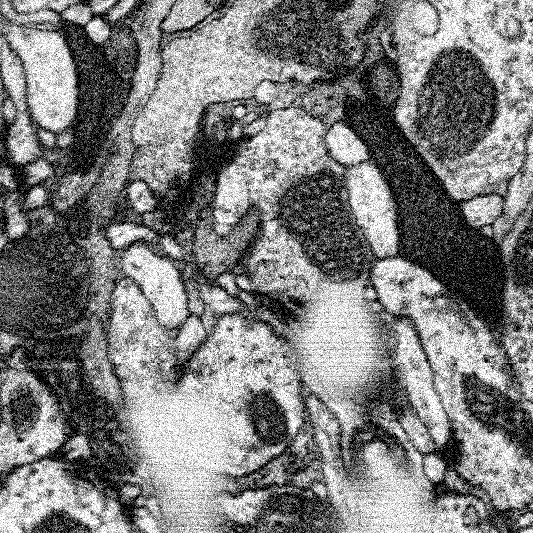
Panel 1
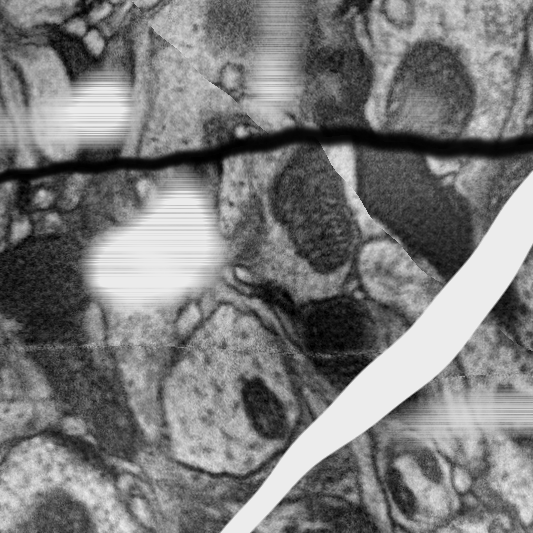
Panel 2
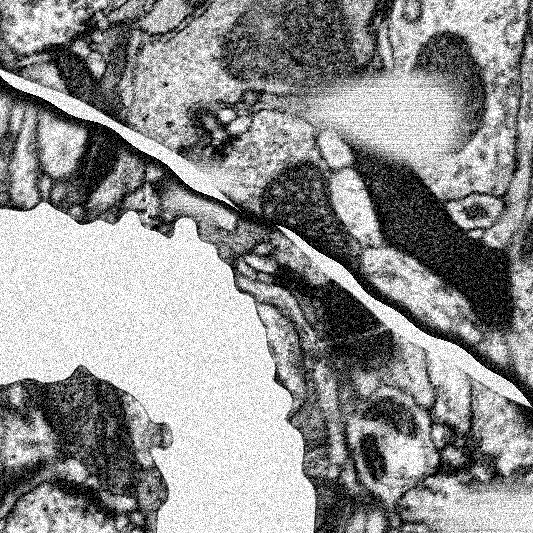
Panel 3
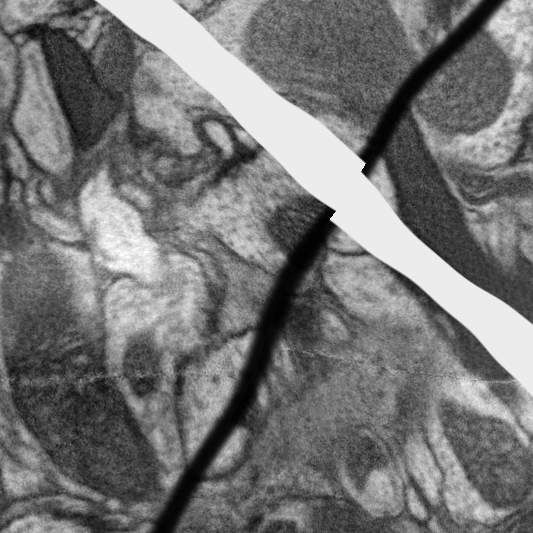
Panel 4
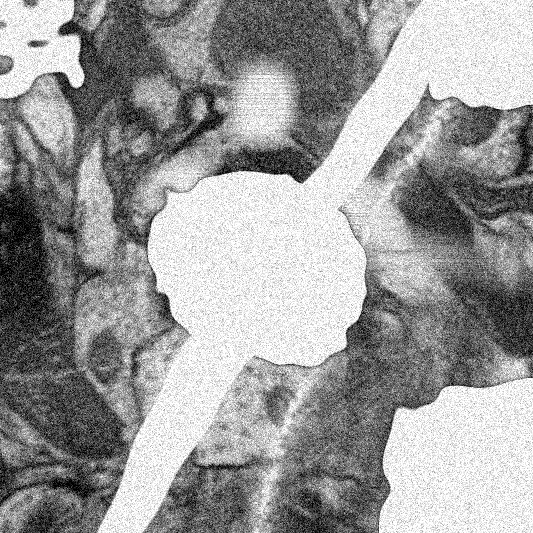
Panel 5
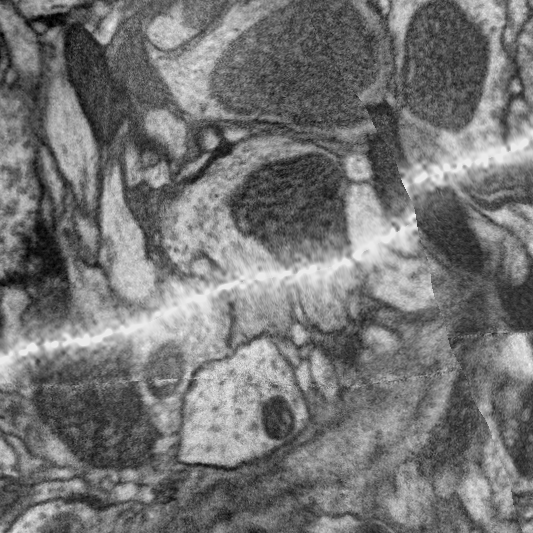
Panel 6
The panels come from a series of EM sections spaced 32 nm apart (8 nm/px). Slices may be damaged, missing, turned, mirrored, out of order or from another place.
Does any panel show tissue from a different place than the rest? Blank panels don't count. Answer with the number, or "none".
none

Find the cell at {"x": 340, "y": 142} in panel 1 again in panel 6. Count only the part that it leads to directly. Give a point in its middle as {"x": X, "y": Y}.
{"x": 358, "y": 167}

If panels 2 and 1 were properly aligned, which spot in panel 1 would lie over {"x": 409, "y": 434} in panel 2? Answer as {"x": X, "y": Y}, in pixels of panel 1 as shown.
{"x": 376, "y": 421}

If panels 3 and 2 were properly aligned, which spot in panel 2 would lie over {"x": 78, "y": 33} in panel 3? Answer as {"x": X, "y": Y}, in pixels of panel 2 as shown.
{"x": 75, "y": 12}

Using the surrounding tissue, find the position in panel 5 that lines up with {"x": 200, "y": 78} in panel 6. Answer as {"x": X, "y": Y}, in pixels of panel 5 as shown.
{"x": 199, "y": 40}

